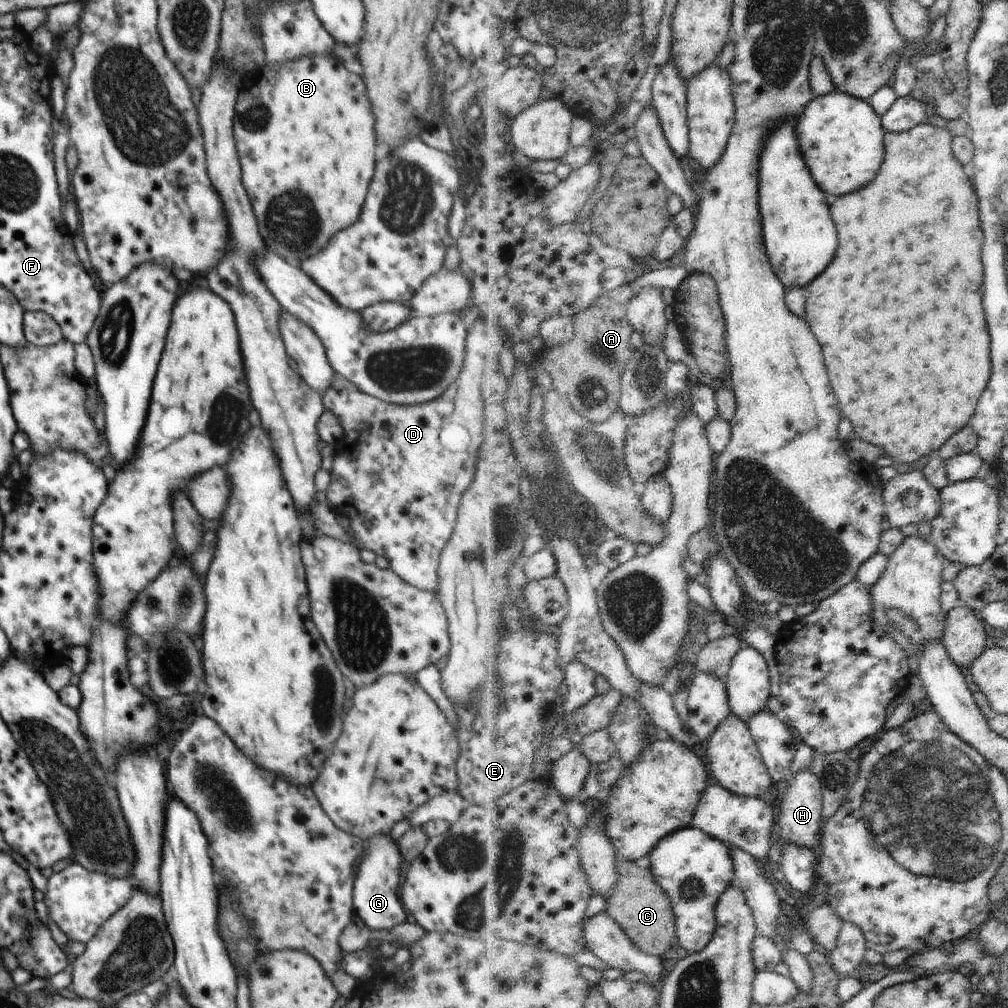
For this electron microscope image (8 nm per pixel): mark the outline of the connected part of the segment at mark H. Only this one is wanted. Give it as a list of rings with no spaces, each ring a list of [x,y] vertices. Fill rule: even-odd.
[[[812,768],[801,770],[798,774],[790,777],[790,788],[785,797],[780,800],[779,807],[782,810],[779,822],[782,828],[782,840],[801,847],[819,850],[825,828],[823,815],[825,792],[822,780]]]

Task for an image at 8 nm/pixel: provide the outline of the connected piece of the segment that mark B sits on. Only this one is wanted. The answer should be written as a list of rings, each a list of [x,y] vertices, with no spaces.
[[[306,55],[294,61],[268,63],[259,66],[255,73],[242,78],[241,89],[235,106],[236,114],[233,122],[233,133],[239,163],[241,164],[241,181],[253,206],[258,226],[260,226],[260,236],[263,238],[266,250],[278,252],[284,260],[300,267],[302,261],[316,256],[316,253],[325,249],[329,240],[336,233],[352,226],[360,218],[364,206],[364,196],[368,192],[370,180],[374,176],[374,166],[376,166],[376,158],[374,158],[374,150],[376,150],[374,116],[370,110],[366,88],[364,88],[360,76],[347,70],[342,60],[326,55]]]

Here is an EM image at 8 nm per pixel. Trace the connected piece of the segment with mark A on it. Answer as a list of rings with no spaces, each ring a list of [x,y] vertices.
[[[627,284],[606,292],[591,309],[574,318],[575,335],[570,342],[542,352],[541,368],[553,374],[556,388],[569,397],[574,408],[595,423],[607,421],[621,409],[623,376],[635,356],[632,334],[637,330],[629,313],[638,295]]]

